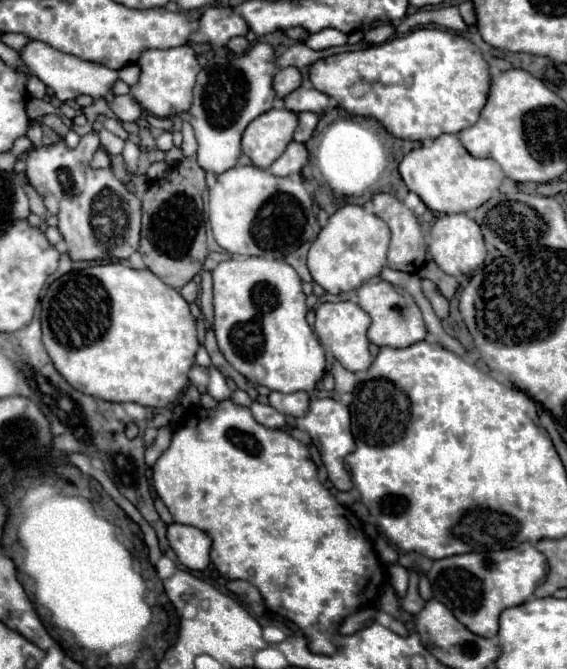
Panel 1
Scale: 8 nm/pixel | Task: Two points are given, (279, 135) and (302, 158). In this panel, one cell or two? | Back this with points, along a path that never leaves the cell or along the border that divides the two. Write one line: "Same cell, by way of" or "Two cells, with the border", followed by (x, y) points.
Two cells, with the border (268, 170), (280, 158), (281, 153), (285, 152), (288, 144), (293, 141)

